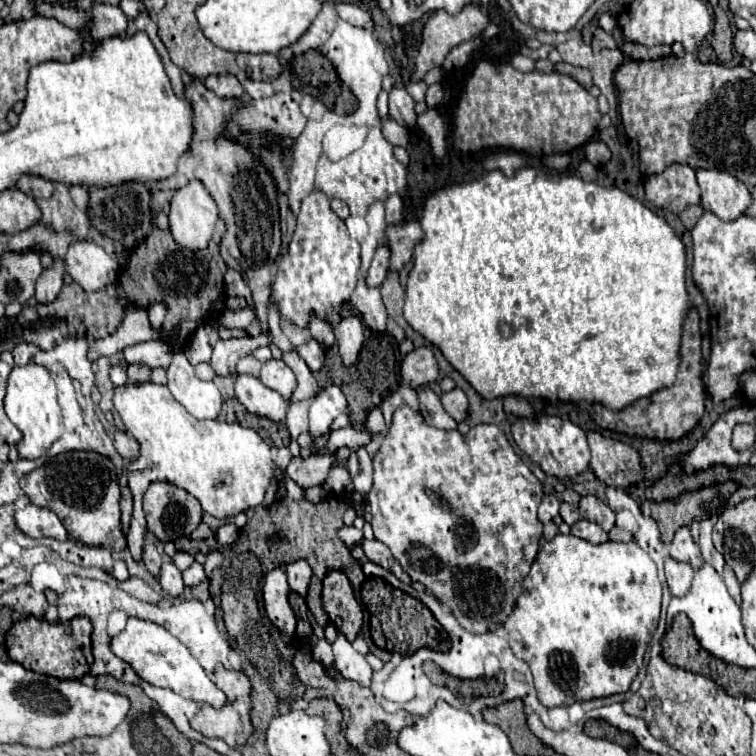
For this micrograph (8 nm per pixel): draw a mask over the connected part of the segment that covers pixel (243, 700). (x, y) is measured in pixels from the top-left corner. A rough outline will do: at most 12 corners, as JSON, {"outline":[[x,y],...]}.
{"outline":[[214,669],[226,693],[222,709],[202,705],[192,729],[230,747],[252,735],[250,681],[242,671]]}

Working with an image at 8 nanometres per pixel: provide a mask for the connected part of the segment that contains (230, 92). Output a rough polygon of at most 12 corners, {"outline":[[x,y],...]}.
{"outline":[[208,75],[204,85],[218,97],[244,97],[234,75]]}

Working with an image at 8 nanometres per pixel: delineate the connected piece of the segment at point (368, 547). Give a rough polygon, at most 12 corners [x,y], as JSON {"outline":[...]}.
{"outline":[[362,541],[372,563],[392,571],[402,583],[412,579],[402,571],[384,543]]}

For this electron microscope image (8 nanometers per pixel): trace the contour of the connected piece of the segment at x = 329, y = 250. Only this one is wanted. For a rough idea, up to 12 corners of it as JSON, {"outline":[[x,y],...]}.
{"outline":[[328,197],[302,201],[272,301],[330,325],[358,283],[358,241]]}

